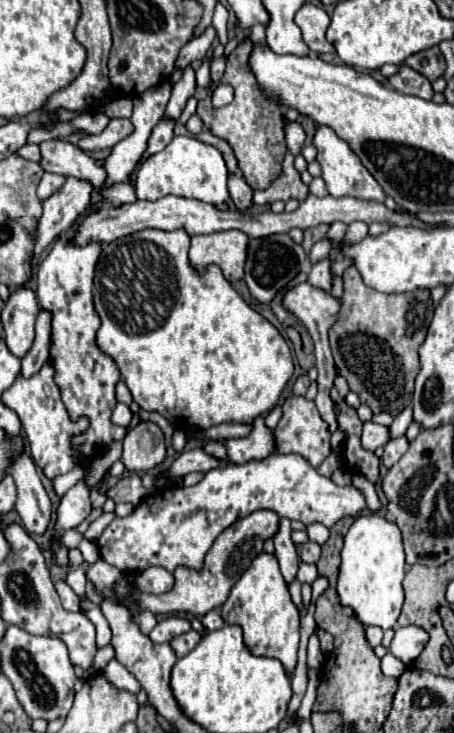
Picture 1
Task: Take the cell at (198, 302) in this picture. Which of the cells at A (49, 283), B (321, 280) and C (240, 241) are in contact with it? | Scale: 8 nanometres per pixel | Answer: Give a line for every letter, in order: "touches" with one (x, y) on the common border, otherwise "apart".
A: touches (100, 319)
B: apart
C: touches (206, 267)

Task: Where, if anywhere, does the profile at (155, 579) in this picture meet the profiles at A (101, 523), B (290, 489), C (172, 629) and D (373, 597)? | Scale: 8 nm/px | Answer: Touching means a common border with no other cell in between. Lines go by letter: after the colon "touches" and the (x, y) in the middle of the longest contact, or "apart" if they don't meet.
A: apart
B: touches (154, 565)
C: apart
D: apart

